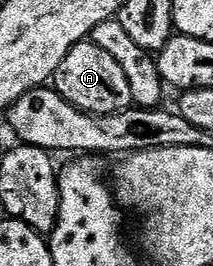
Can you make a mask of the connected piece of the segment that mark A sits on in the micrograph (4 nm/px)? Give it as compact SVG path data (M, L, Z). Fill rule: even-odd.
M84 40L64 55L64 63L60 63L52 78L53 88L65 101L86 113L112 115L131 108L134 105L134 87L128 83L128 75L124 75L120 63L116 63L116 59L112 59L101 44L94 42L93 45L92 42Z

